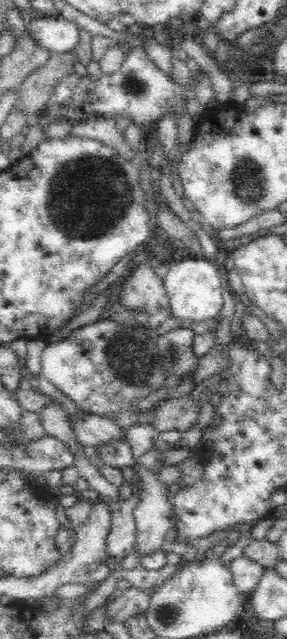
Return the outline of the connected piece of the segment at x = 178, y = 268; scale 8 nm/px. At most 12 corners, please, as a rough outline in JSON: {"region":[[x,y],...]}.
{"region":[[204,257],[167,263],[171,318],[213,320],[222,283]]}

